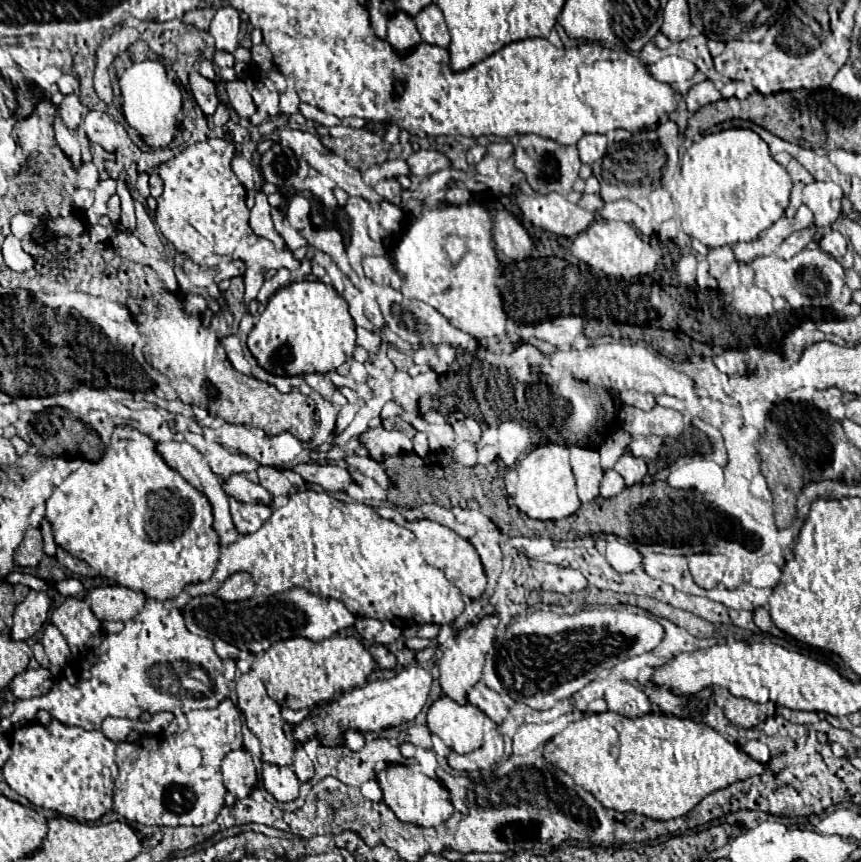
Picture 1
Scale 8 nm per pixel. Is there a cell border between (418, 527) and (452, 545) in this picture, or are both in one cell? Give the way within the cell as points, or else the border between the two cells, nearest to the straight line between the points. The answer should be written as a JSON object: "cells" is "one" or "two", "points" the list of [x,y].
{"cells":"one","points":[[429,542]]}

